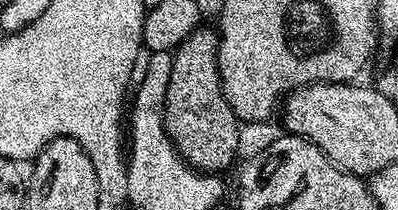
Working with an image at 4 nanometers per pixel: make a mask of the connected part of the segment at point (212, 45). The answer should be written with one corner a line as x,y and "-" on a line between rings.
200,26
184,38
175,49
172,58
172,74
164,102
164,126
180,159
197,172
223,174
239,152
239,128
241,122
233,114
219,81
219,33
214,27

